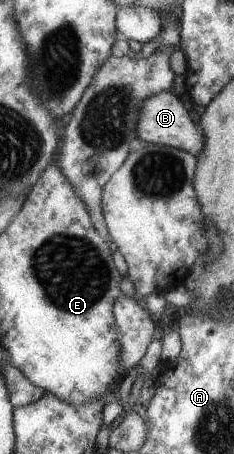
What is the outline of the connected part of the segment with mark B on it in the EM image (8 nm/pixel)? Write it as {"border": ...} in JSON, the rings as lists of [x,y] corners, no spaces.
{"border":[[[160,91],[148,97],[140,109],[140,119],[136,123],[137,139],[158,146],[176,148],[197,155],[204,149],[204,137],[192,122],[181,97],[169,91]]]}

